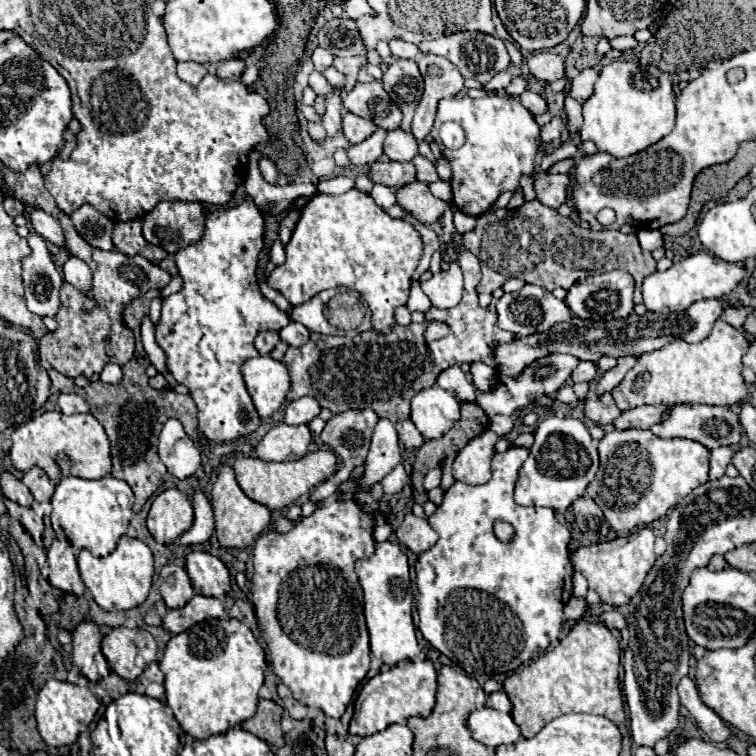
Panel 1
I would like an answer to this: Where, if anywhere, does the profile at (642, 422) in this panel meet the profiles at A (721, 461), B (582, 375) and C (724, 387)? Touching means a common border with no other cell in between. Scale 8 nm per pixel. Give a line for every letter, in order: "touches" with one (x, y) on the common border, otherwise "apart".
A: apart
B: apart
C: touches (648, 404)

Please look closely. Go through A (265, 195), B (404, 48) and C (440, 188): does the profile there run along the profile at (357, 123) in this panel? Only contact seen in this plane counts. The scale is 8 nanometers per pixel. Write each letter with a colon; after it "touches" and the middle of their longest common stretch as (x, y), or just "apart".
A: apart
B: apart
C: apart

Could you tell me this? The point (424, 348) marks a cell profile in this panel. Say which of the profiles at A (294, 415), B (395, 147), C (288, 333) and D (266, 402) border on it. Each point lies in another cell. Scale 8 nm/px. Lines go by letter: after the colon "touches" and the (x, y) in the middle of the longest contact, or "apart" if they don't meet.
A: touches (307, 395)
B: apart
C: touches (303, 344)
D: touches (289, 377)

